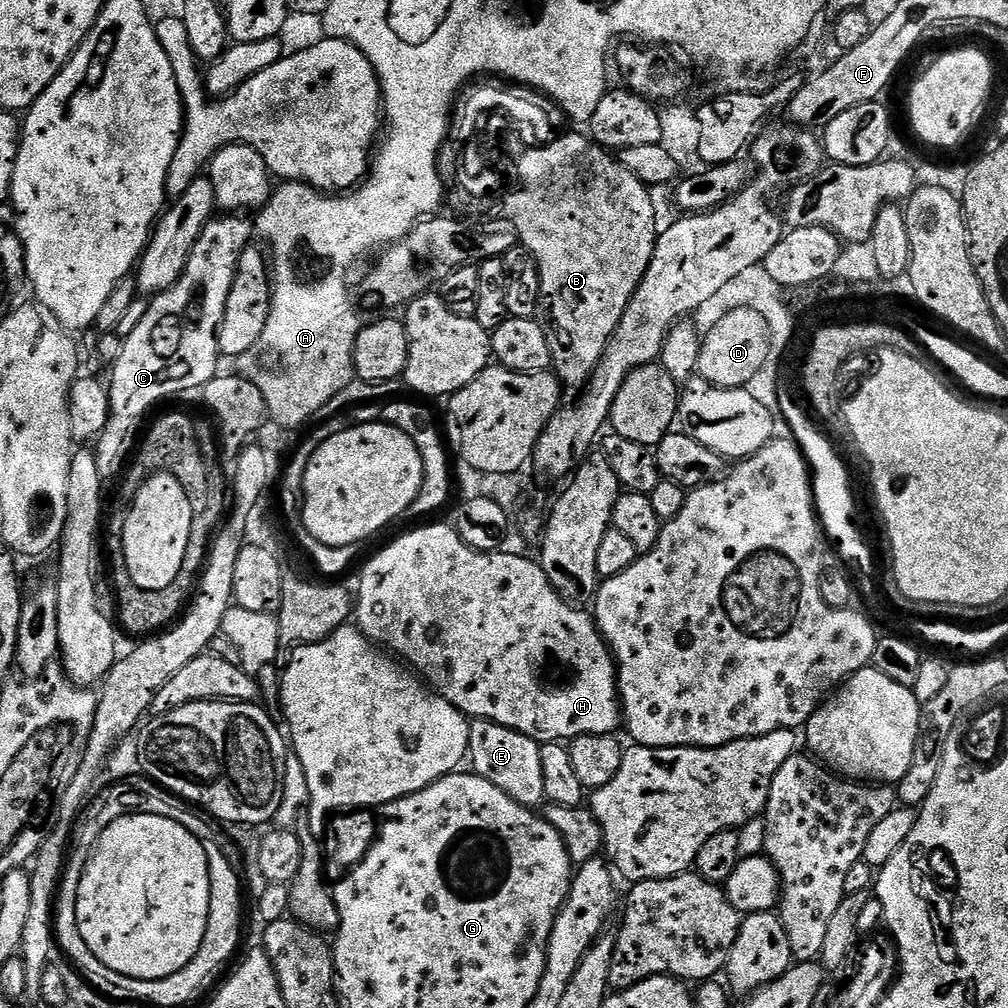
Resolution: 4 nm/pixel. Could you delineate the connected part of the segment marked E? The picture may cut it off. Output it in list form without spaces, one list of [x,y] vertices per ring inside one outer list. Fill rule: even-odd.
[[[473,719],[469,723],[467,759],[472,760],[471,771],[475,775],[486,778],[502,794],[506,794],[514,802],[524,808],[539,809],[545,803],[542,786],[542,754],[540,744],[513,728],[502,726],[493,720]]]

